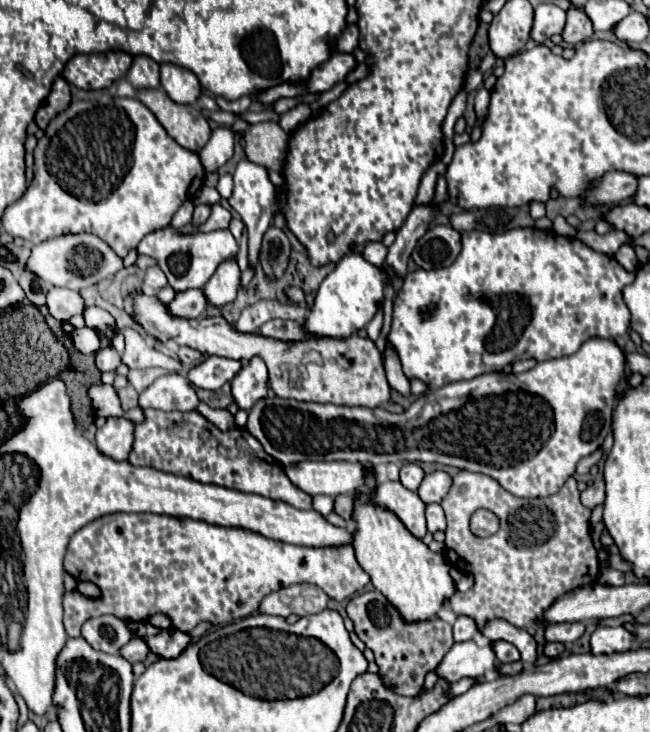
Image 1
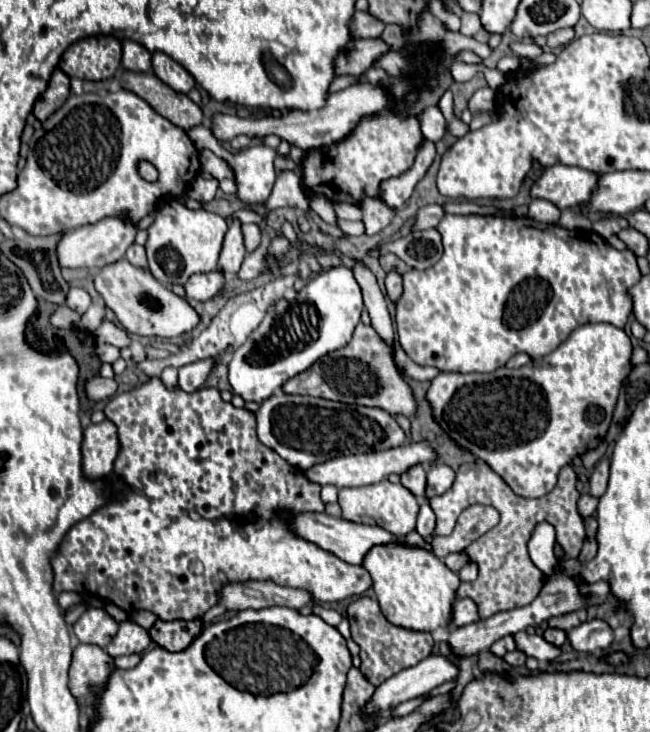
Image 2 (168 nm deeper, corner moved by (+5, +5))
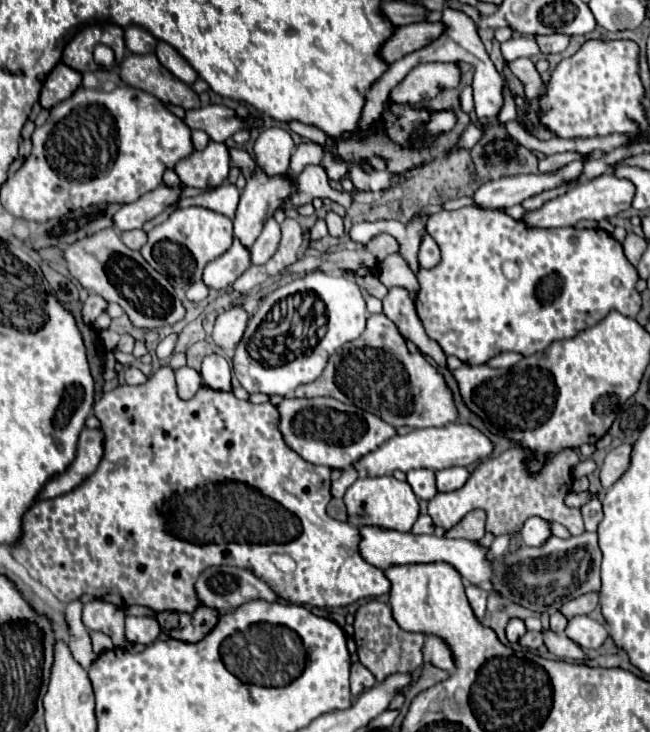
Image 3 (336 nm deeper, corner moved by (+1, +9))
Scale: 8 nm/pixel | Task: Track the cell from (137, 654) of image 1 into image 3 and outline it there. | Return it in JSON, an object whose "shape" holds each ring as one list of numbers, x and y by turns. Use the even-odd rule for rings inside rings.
{"shape":[[127,615,127,621,125,621,125,635,131,643,143,643,143,645,149,645,153,643,161,633,161,627,157,623,157,619,151,619,151,617,133,617,133,615]]}

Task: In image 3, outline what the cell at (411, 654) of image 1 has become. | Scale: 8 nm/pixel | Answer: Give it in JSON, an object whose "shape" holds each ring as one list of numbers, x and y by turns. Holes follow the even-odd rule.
{"shape":[[375,599,359,607,359,611,355,613,353,627,355,627,355,643,357,643,359,661,375,675,377,681,383,681,385,677,393,673,415,673,423,665,421,647,423,647,425,635,403,631,393,619,389,605]]}

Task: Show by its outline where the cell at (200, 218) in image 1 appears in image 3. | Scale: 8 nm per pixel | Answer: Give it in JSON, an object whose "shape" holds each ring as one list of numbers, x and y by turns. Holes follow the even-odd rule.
{"shape":[[209,141,201,151,193,151,189,157,175,165,185,187,219,187,229,173,229,147,225,143]]}

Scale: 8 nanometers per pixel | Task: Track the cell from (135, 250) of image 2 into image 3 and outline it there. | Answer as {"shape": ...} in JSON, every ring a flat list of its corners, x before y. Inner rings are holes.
{"shape":[[129,229,129,231,121,231,121,241,127,245,127,247,131,247,131,249,135,249,135,251,139,251,141,247,143,247,143,243,147,241,147,235,143,233,143,229]]}

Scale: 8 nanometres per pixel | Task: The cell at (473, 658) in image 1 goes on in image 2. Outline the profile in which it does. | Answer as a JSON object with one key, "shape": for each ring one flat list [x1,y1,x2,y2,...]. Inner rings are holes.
{"shape":[[433,653,415,667,403,669,399,675,393,675,385,683,375,689,369,711,383,711,389,707,397,707,403,701,425,695,431,689,443,685,445,681,453,681,459,675,459,667,445,655]]}

